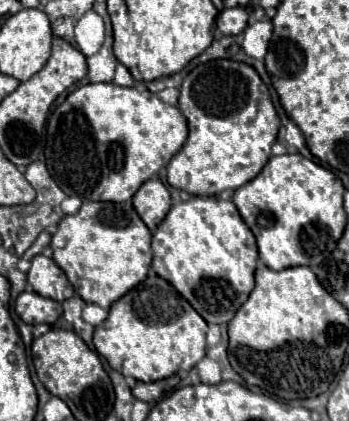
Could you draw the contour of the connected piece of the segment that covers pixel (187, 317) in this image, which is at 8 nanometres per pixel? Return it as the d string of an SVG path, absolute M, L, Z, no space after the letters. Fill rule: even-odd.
M150 270L146 280L140 282L130 292L126 292L120 300L116 300L108 312L108 318L94 328L94 348L120 374L132 376L140 382L156 382L156 380L176 374L180 368L190 370L204 358L206 330L208 330L208 324L188 304L188 300L184 300L170 282L166 282L156 272Z

